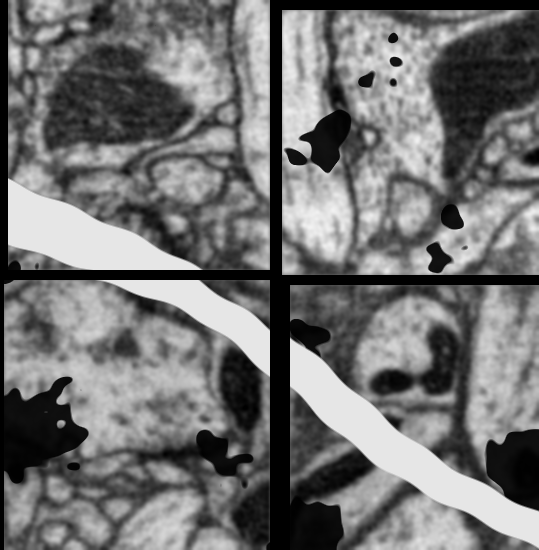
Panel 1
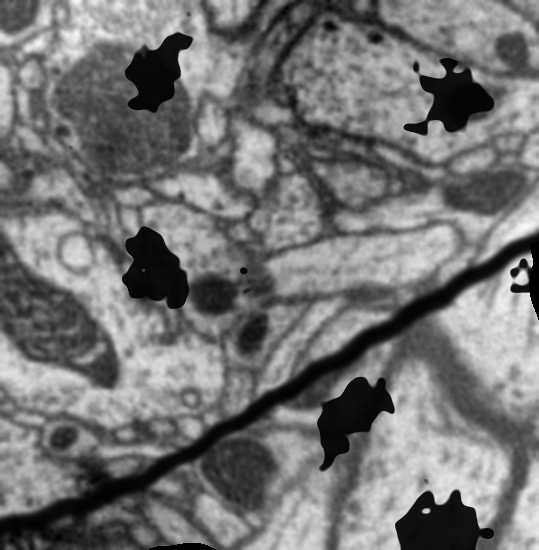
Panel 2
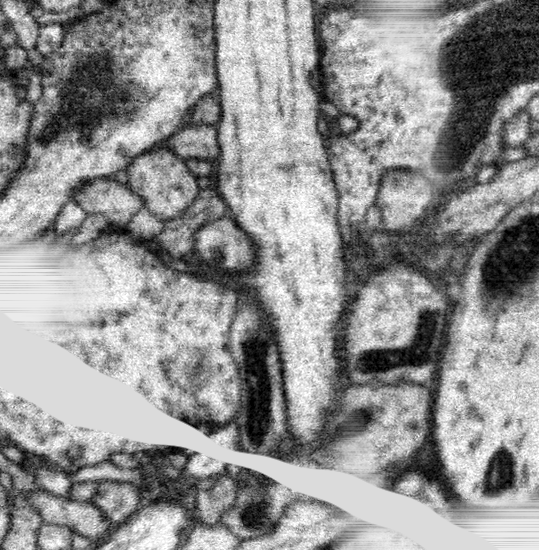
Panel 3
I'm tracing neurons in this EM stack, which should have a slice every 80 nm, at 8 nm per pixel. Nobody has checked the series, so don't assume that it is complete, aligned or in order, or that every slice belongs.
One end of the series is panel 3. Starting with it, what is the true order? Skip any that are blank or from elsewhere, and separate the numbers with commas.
3, 1, 2

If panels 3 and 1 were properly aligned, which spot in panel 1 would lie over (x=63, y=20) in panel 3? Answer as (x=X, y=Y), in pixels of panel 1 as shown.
(x=57, y=40)

